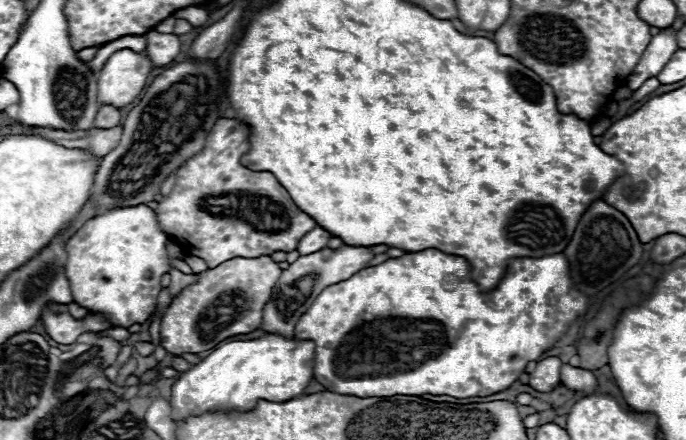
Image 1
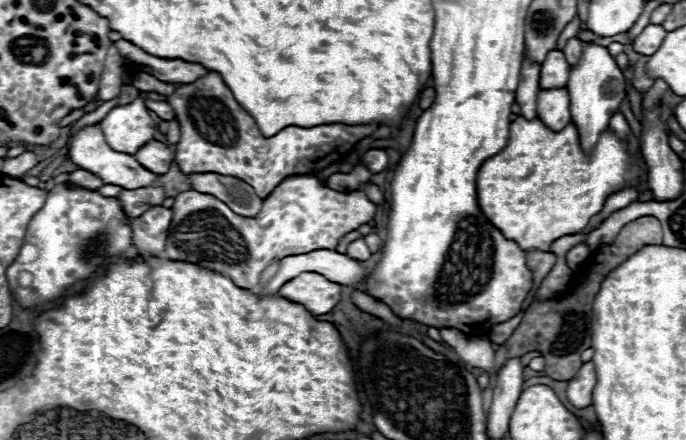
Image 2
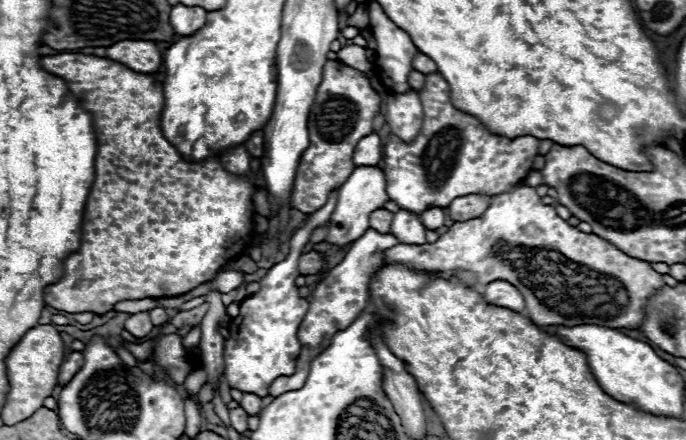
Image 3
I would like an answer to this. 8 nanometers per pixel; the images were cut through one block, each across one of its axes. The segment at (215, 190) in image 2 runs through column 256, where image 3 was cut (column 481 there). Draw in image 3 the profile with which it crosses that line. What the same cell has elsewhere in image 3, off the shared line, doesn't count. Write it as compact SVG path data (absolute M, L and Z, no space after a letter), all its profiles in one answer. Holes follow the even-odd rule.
M468 194L468 196L460 196L454 198L454 202L448 206L450 210L450 218L452 220L470 220L470 218L478 218L492 196L480 196L480 194Z

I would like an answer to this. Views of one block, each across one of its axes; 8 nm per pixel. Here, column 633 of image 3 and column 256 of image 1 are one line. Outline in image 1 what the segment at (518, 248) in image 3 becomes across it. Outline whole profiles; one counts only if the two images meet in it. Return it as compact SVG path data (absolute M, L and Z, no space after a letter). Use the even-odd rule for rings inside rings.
M270 256L232 258L232 260L218 264L216 268L208 268L208 270L196 274L198 280L194 284L186 286L172 300L166 314L162 316L162 322L160 322L162 346L176 356L180 356L184 352L198 354L198 352L214 348L218 342L222 342L230 336L254 332L262 324L262 310L264 310L266 302L270 300L272 288L276 286L280 274L282 274L280 264L274 262ZM236 290L242 292L246 298L250 298L250 304ZM224 292L234 292L234 294L224 294ZM242 308L248 312L238 312ZM226 326L230 326L230 328L226 328Z

